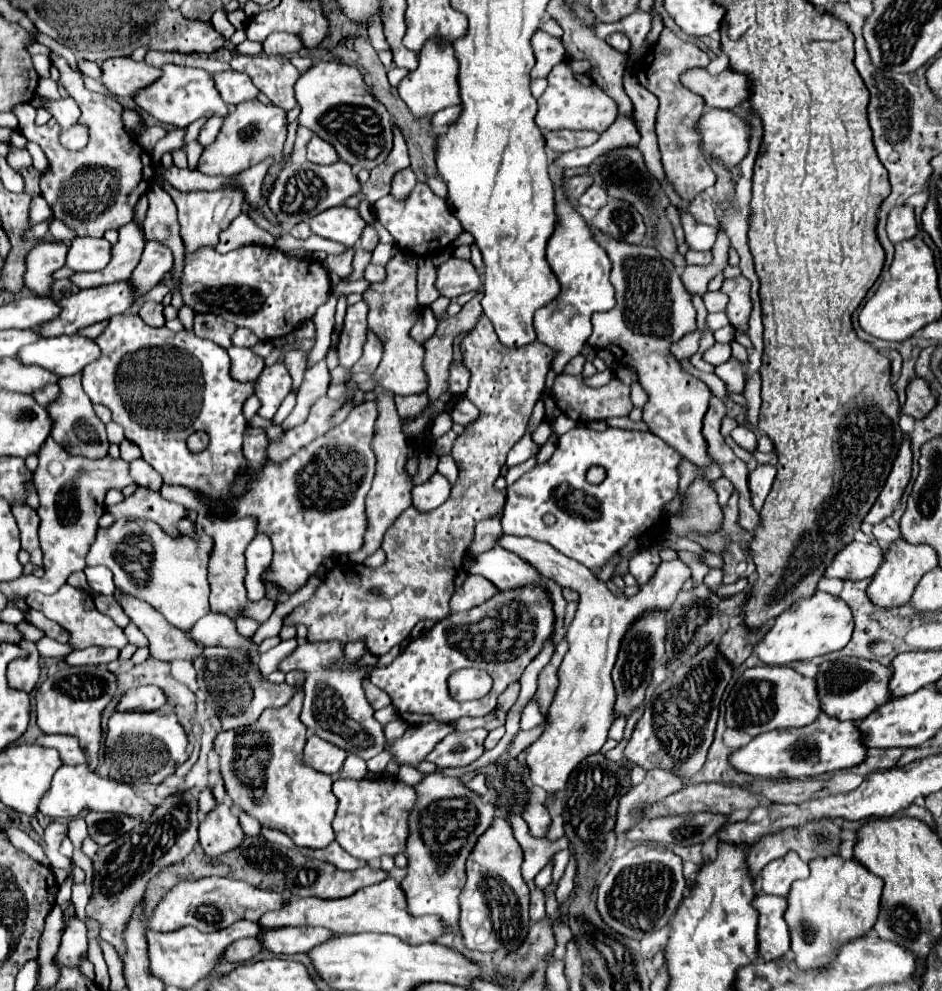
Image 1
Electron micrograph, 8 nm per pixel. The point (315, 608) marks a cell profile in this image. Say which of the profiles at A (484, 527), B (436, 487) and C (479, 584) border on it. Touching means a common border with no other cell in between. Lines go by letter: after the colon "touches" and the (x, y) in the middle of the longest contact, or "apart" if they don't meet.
A: touches (476, 525)
B: touches (436, 506)
C: touches (449, 601)

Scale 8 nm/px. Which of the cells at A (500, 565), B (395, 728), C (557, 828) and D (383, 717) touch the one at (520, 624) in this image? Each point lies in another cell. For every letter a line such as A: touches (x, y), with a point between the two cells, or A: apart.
A: touches (521, 585)
B: touches (404, 720)
C: apart
D: touches (396, 709)

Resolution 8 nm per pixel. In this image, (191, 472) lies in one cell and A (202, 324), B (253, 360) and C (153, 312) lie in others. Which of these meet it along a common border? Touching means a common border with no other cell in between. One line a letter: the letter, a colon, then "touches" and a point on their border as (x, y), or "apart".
A: touches (209, 340)
B: touches (231, 373)
C: touches (148, 324)

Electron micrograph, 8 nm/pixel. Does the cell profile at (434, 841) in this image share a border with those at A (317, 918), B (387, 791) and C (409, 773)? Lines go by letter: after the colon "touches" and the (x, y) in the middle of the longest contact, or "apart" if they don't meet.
A: touches (422, 914)
B: touches (408, 818)
C: touches (419, 781)

